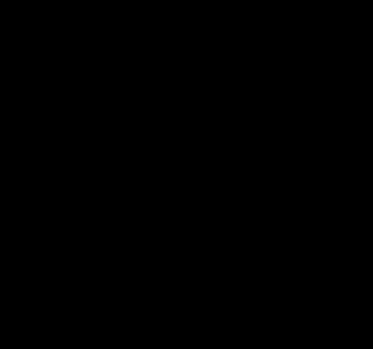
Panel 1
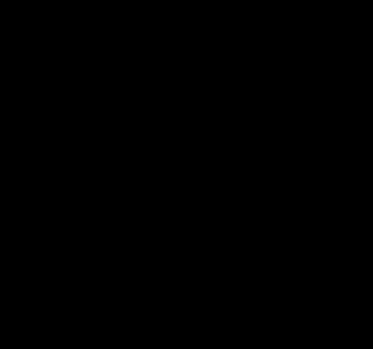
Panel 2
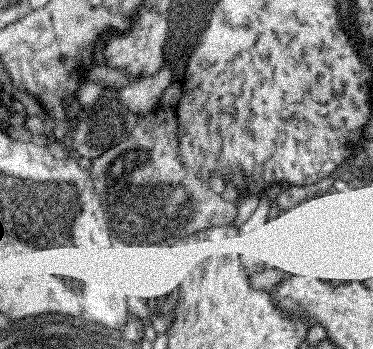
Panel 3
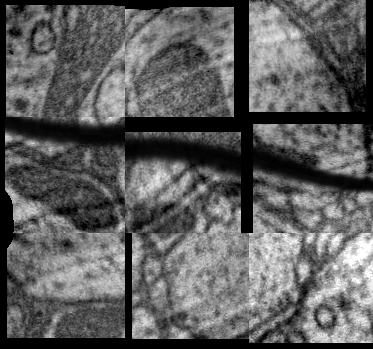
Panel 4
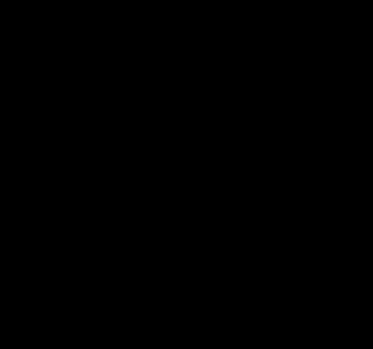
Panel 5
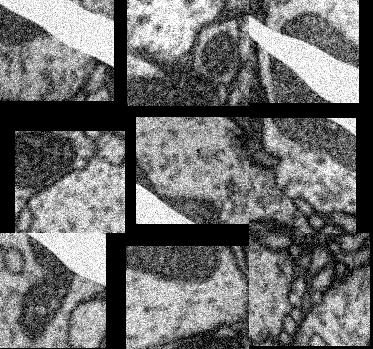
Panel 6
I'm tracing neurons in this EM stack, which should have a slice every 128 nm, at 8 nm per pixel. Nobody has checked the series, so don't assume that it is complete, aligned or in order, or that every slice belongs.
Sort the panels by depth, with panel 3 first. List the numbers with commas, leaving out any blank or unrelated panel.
3, 6, 4

